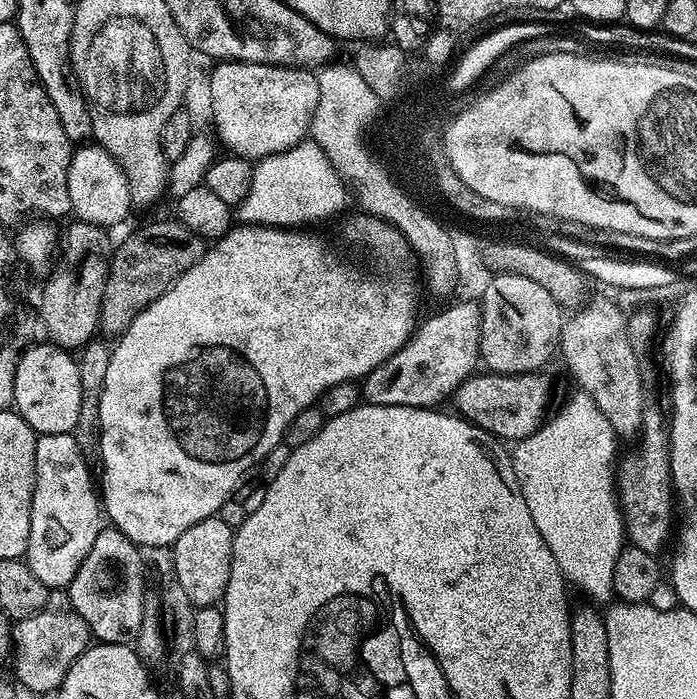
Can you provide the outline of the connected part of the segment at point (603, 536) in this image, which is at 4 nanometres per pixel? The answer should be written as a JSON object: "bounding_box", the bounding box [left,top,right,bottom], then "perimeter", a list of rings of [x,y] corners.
{"bounding_box":[510,394,626,600],"perimeter":[[[576,394],[576,397],[561,410],[560,413],[553,415],[544,421],[543,426],[534,434],[530,434],[524,440],[515,441],[512,452],[512,461],[510,467],[516,476],[516,487],[519,488],[522,498],[526,502],[526,510],[530,510],[530,518],[534,518],[534,526],[538,526],[538,534],[542,534],[542,542],[546,542],[546,546],[550,550],[550,554],[554,554],[554,562],[558,562],[560,572],[563,574],[565,581],[577,584],[582,591],[588,596],[593,596],[596,600],[612,600],[614,593],[612,583],[614,582],[614,561],[620,553],[621,548],[626,544],[626,533],[624,531],[623,517],[619,514],[618,502],[614,493],[614,444],[618,441],[617,433],[612,431],[610,422],[606,422],[606,418],[596,406],[592,399],[583,394]]]}

